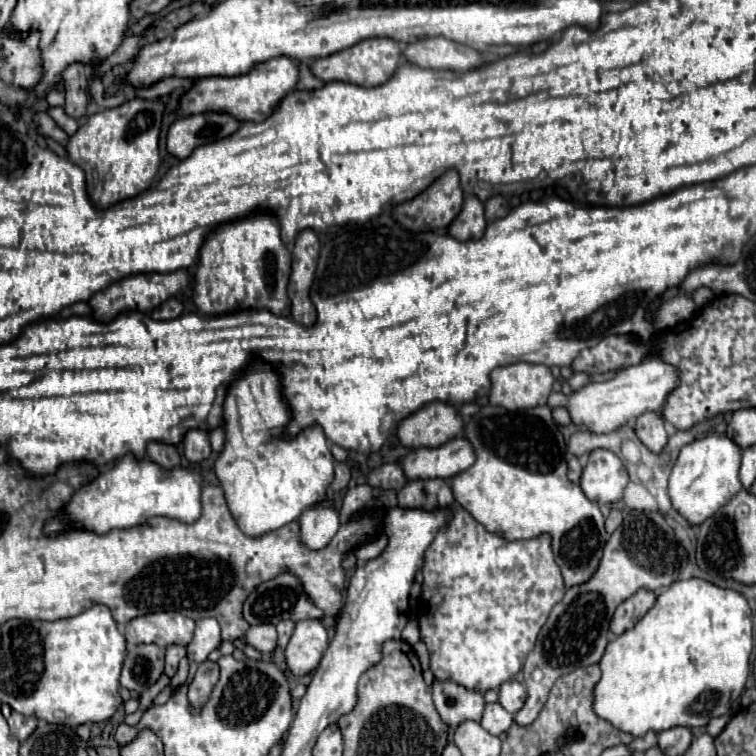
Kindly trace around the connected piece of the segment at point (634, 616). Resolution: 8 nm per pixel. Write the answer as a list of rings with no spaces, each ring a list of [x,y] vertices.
[[[640,589],[632,597],[628,597],[614,611],[614,617],[610,621],[610,631],[614,635],[618,635],[618,633],[624,633],[626,629],[632,629],[648,613],[648,609],[654,605],[654,601],[656,601],[656,595],[646,589]]]

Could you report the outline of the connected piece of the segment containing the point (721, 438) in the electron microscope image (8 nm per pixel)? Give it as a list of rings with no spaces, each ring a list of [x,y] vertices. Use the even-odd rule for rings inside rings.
[[[708,433],[706,437],[692,441],[690,445],[684,445],[680,449],[680,455],[670,473],[668,495],[672,499],[672,505],[678,509],[682,517],[688,519],[688,523],[704,523],[710,515],[714,515],[718,507],[722,507],[732,495],[736,495],[742,489],[738,477],[740,459],[742,447],[728,435],[720,433]]]

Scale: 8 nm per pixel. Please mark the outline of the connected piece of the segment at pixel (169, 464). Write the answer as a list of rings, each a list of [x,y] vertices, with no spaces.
[[[148,443],[146,455],[150,461],[158,461],[162,469],[174,469],[174,465],[180,465],[182,461],[178,449],[172,445],[164,445],[164,443]]]

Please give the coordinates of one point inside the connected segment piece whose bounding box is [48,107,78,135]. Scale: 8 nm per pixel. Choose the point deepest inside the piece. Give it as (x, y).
(63, 120)

